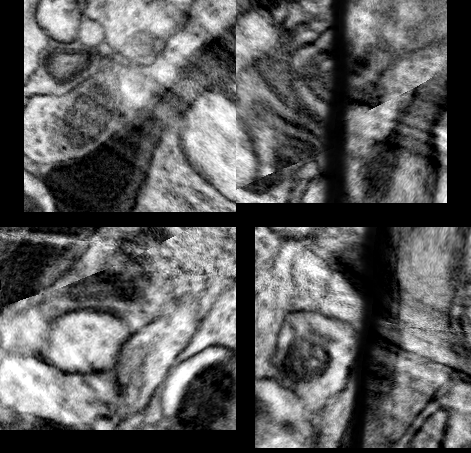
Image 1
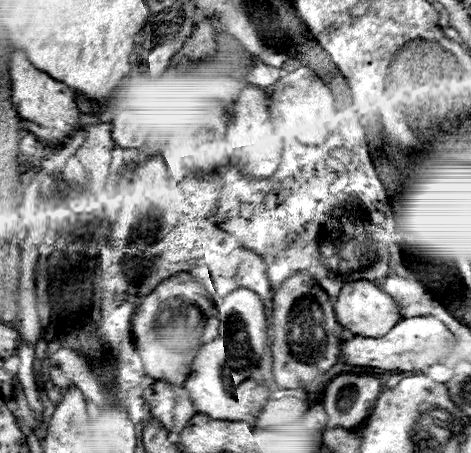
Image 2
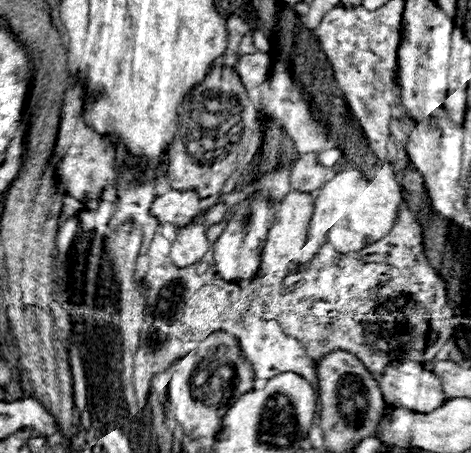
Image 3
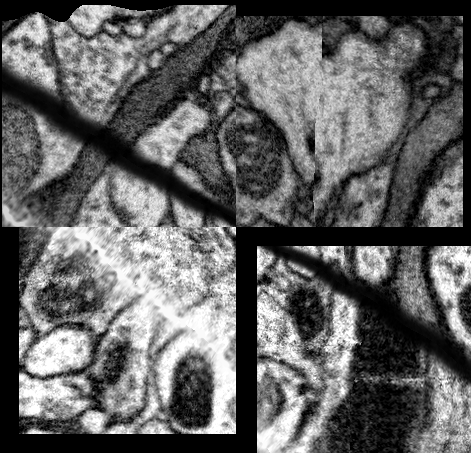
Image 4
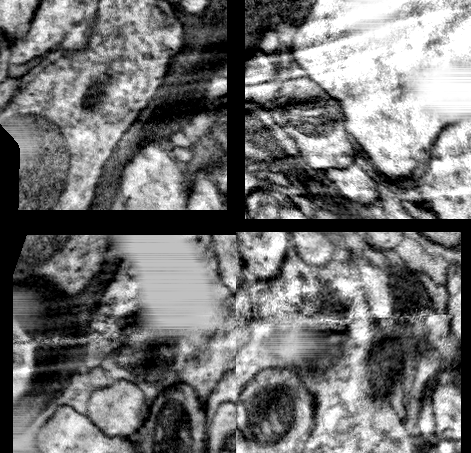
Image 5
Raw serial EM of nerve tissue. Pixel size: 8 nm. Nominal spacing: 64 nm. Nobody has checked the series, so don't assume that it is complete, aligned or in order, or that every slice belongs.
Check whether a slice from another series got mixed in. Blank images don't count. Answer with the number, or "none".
none

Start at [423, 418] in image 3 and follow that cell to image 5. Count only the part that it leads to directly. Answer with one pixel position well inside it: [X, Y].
[73, 442]

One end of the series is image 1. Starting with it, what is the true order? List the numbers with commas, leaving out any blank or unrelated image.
1, 4, 3, 2, 5

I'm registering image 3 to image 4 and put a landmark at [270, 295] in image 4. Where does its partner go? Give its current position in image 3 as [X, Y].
[210, 283]

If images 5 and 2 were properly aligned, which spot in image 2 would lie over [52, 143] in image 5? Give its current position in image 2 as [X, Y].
[400, 73]

